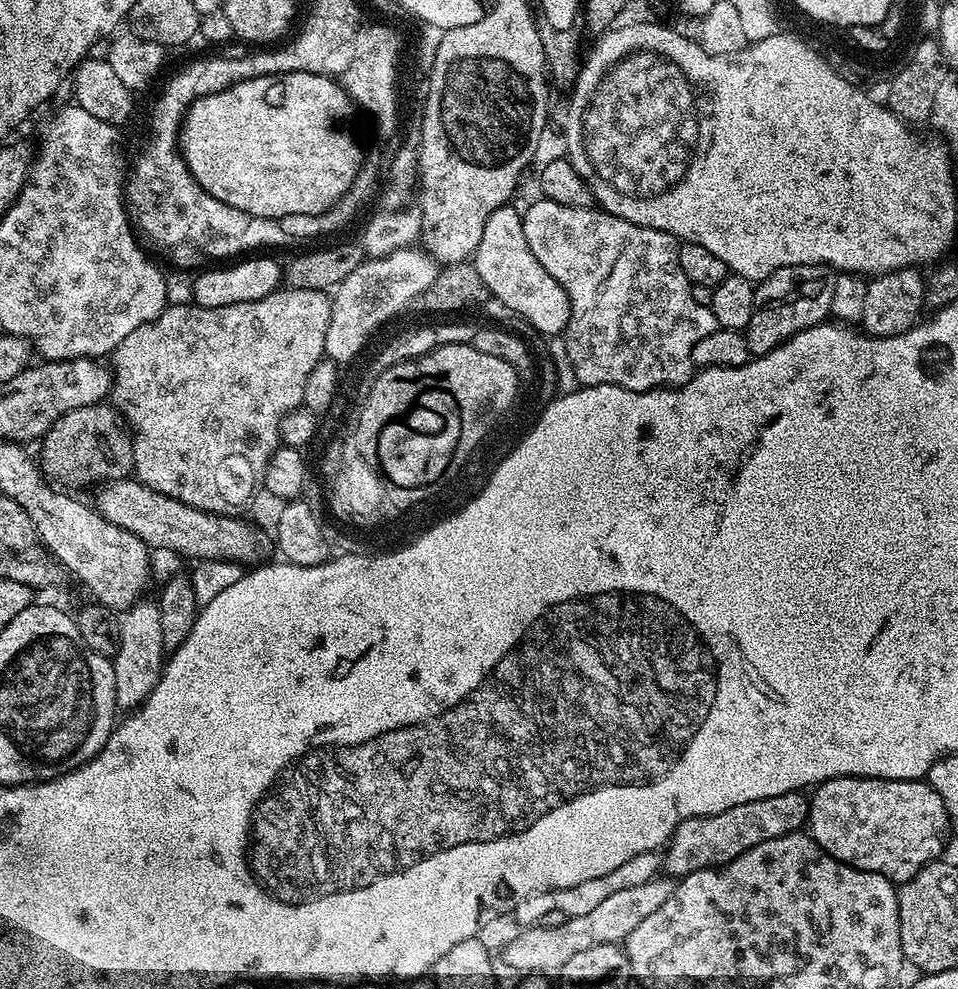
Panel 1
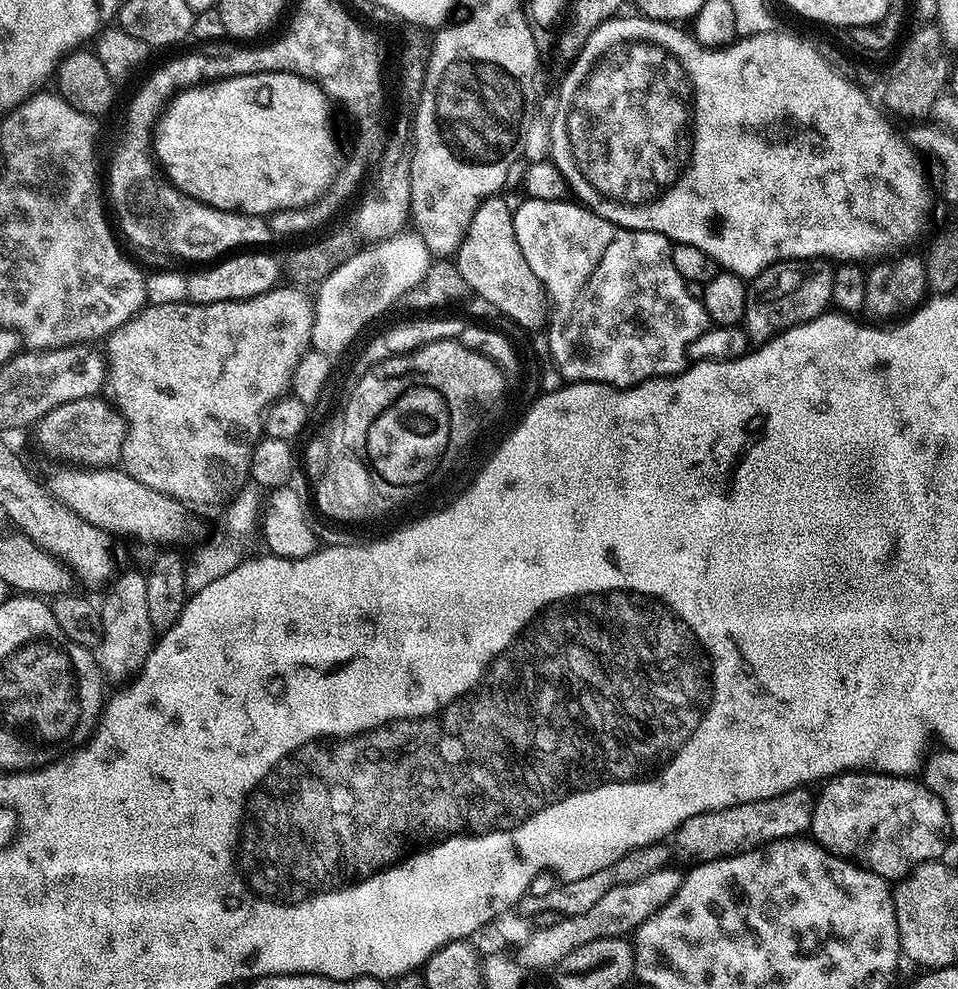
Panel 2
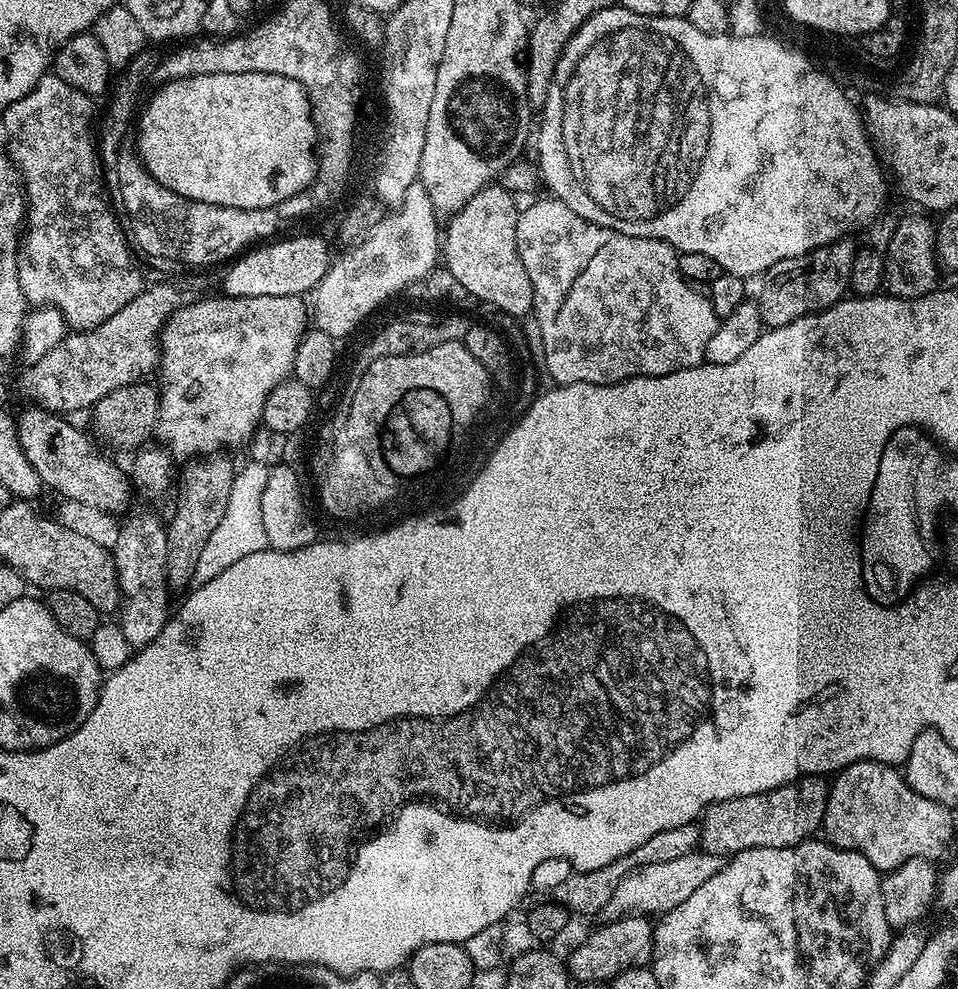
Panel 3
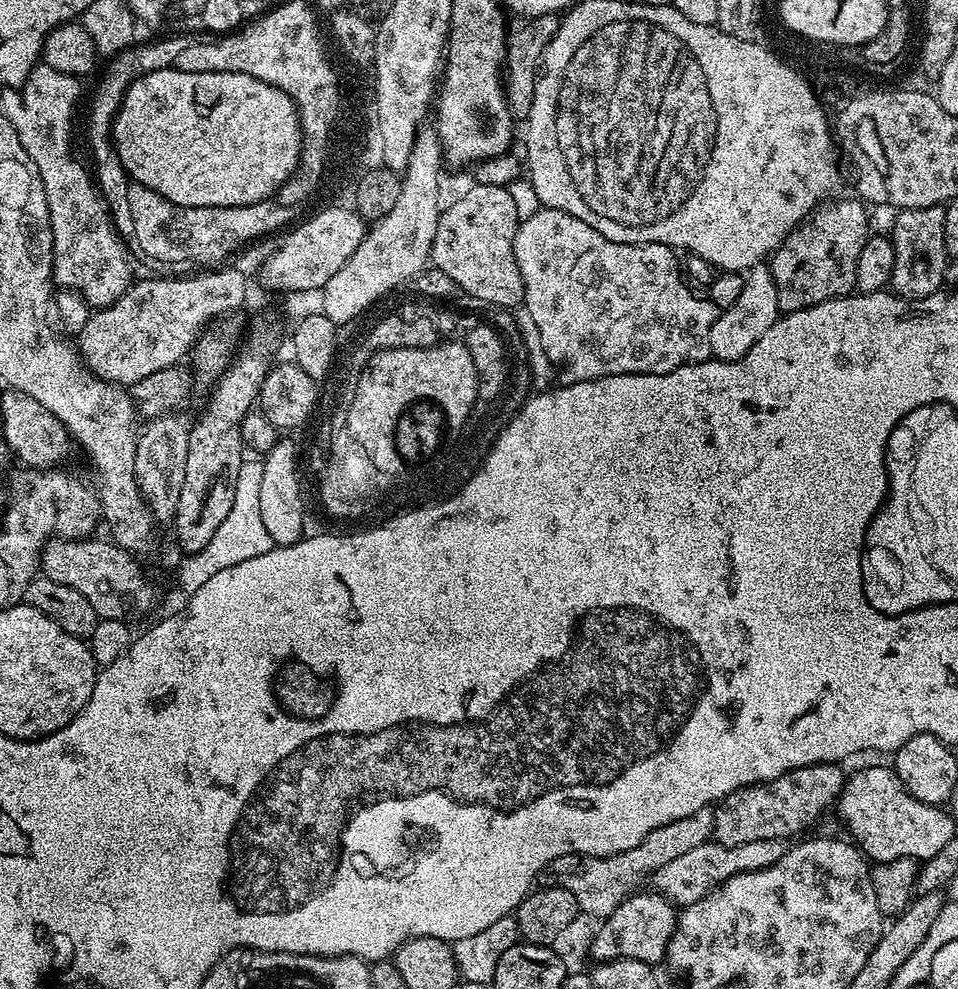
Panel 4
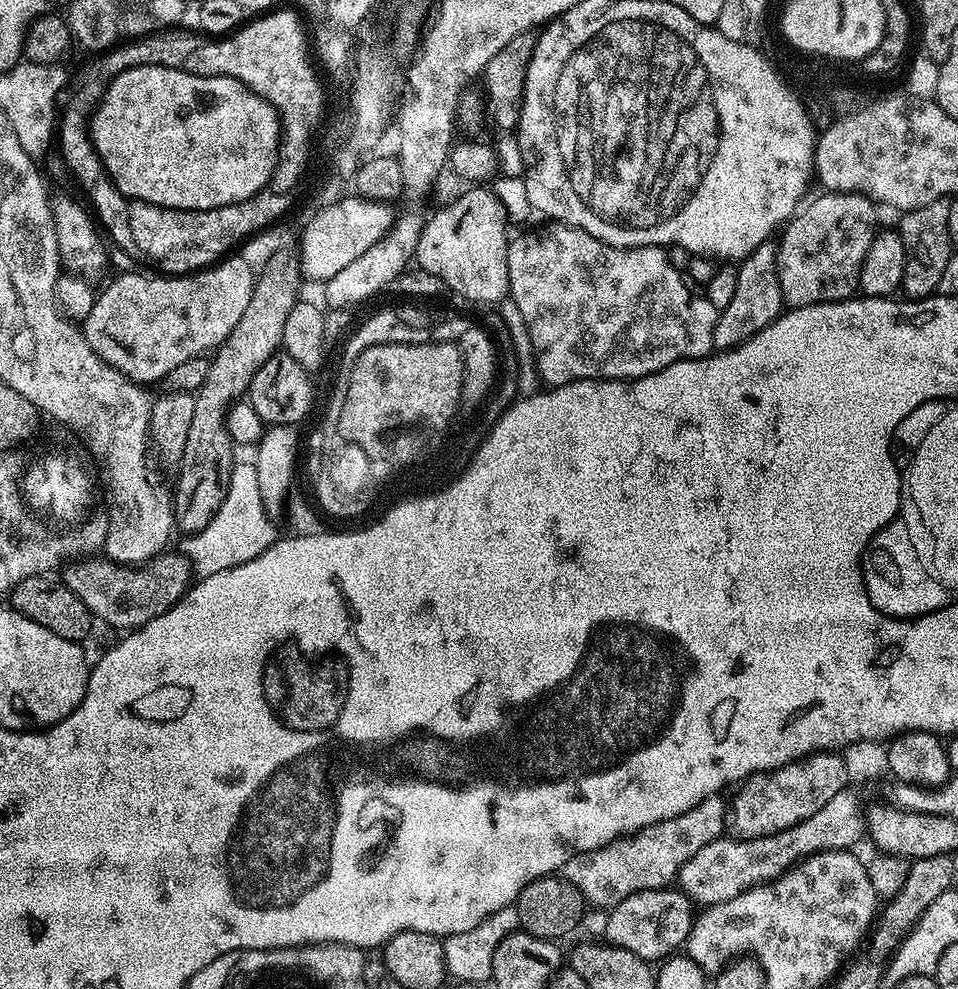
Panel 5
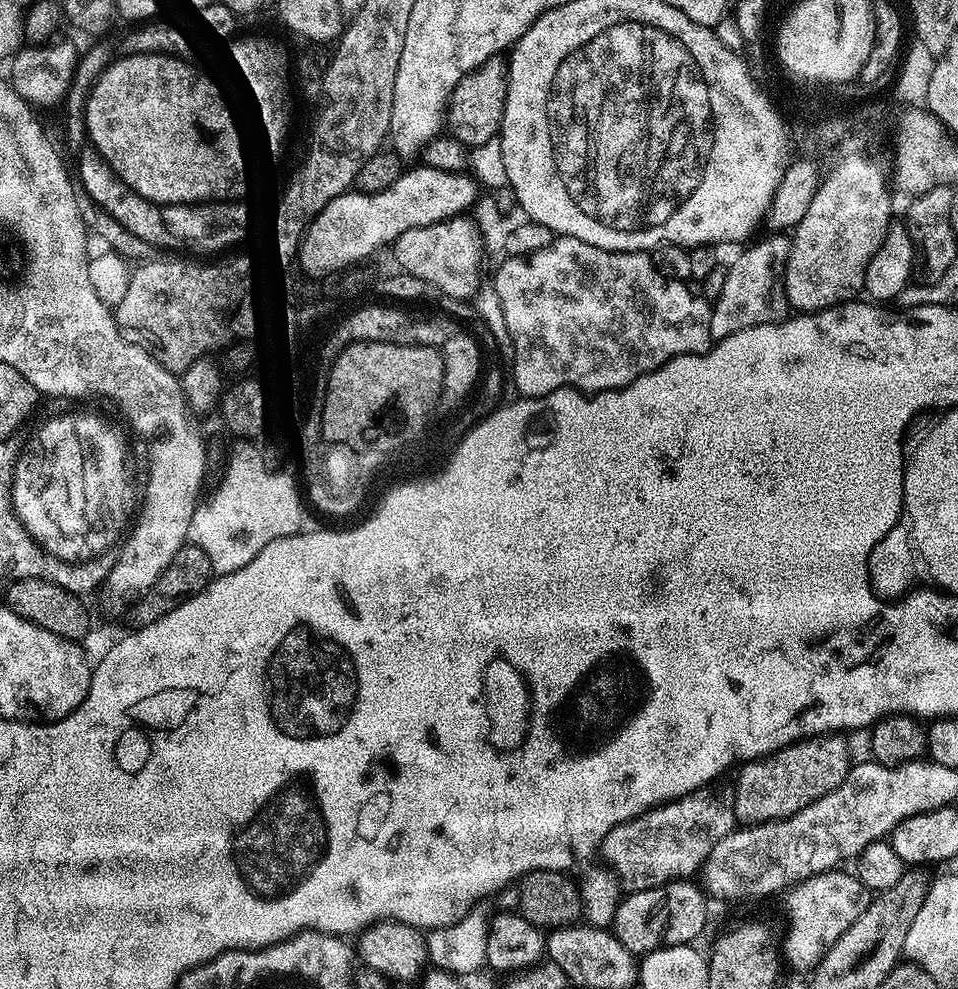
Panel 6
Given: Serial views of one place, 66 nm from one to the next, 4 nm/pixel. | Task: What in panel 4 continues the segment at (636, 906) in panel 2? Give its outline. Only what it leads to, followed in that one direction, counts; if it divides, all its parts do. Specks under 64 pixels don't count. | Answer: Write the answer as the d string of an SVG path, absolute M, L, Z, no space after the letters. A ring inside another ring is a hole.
M782 840L746 842L746 846L722 846L715 842L709 842L694 850L689 850L681 857L674 858L674 862L662 866L651 877L650 883L656 887L653 889L659 895L666 897L672 904L687 906L698 902L706 894L710 894L738 874L762 870L774 862L778 862L778 858L782 858L785 850L786 844Z

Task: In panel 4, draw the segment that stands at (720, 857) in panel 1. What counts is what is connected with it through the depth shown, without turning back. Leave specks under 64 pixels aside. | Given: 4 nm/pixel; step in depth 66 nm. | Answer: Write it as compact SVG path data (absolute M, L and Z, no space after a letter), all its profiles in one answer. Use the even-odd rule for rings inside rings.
M815 764L782 774L782 778L767 784L751 784L734 790L715 805L715 843L746 846L746 842L788 842L799 837L804 834L799 832L806 831L831 804L833 807L839 801L846 779L846 772L842 769L840 764Z

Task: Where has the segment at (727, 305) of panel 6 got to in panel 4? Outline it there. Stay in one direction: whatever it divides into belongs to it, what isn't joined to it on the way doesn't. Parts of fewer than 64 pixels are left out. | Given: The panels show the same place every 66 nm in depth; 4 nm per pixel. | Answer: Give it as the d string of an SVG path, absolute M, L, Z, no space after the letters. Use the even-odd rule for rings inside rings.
M761 262L747 269L744 276L742 294L738 294L738 299L734 301L734 306L723 309L717 315L714 326L710 326L710 350L711 359L714 360L737 360L774 326L781 315L778 306L778 294L774 286L771 267L767 263Z

